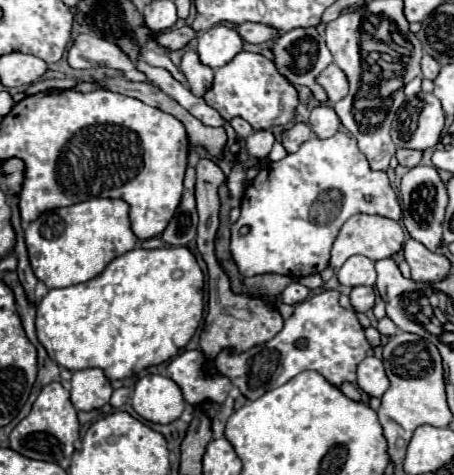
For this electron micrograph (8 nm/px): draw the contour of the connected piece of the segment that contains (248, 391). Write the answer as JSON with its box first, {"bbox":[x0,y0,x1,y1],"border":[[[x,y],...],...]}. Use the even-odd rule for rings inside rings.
{"bbox":[215,290,371,400],"border":[[[323,290],[299,304],[289,318],[285,318],[283,330],[273,336],[269,342],[257,344],[241,354],[225,348],[215,358],[215,368],[227,376],[245,398],[255,400],[267,390],[283,386],[295,374],[303,370],[315,370],[325,376],[331,384],[341,386],[341,382],[355,382],[357,364],[367,356],[371,344],[365,338],[363,326],[357,320],[357,314],[349,308],[339,306],[337,290]]]}

